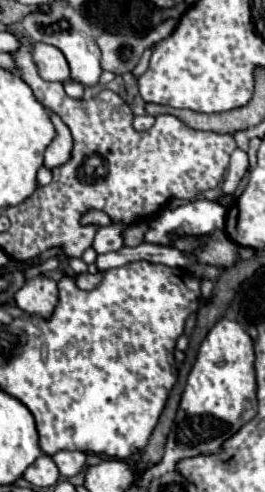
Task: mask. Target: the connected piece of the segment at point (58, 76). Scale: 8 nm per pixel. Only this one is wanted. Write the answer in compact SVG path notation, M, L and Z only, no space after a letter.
M43 42L33 44L33 62L39 70L39 76L49 82L63 82L69 78L69 64L55 46Z

